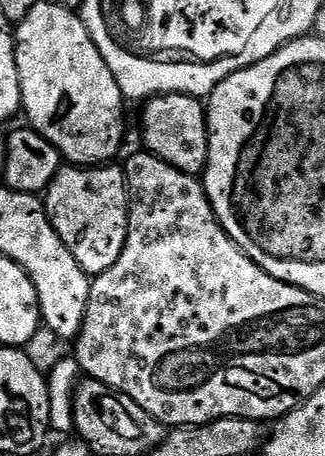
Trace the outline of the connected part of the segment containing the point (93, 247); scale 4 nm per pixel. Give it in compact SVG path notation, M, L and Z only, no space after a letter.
M61 166L60 172L49 185L42 202L58 237L62 237L62 245L66 245L70 253L74 253L74 261L82 265L82 269L89 277L106 273L106 269L110 269L110 265L114 265L114 261L122 257L122 249L126 245L126 233L128 232L128 179L124 176L123 166Z

